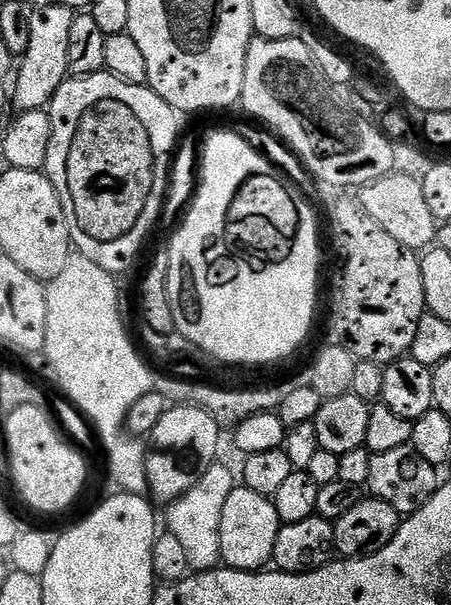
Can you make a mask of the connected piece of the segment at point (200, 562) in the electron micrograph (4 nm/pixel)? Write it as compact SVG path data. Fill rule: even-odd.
M222 464L213 465L182 498L168 503L163 522L168 533L179 536L183 543L183 552L187 555L190 571L215 570L222 565L221 545L219 544L219 523L223 521L223 504L227 504L227 496L231 496L235 485L233 474Z

